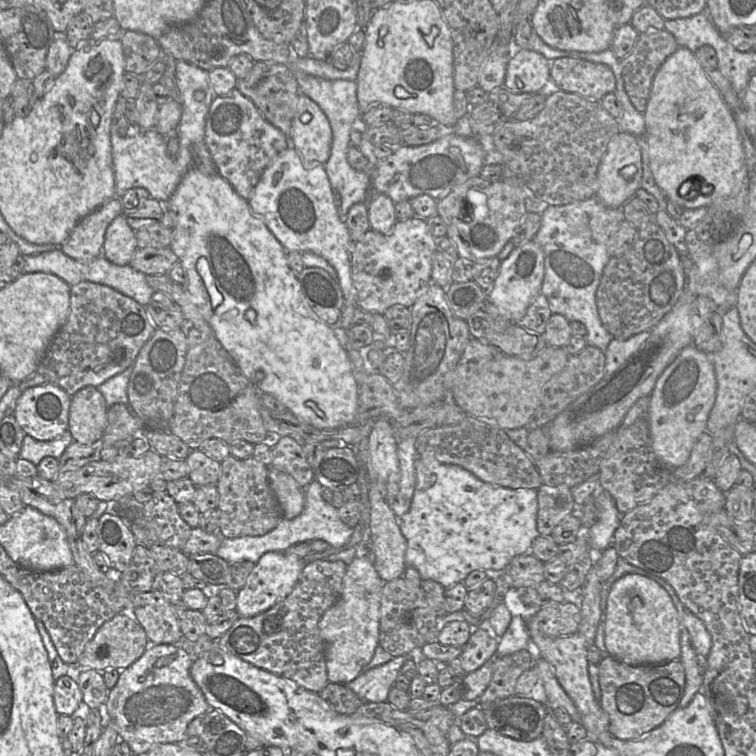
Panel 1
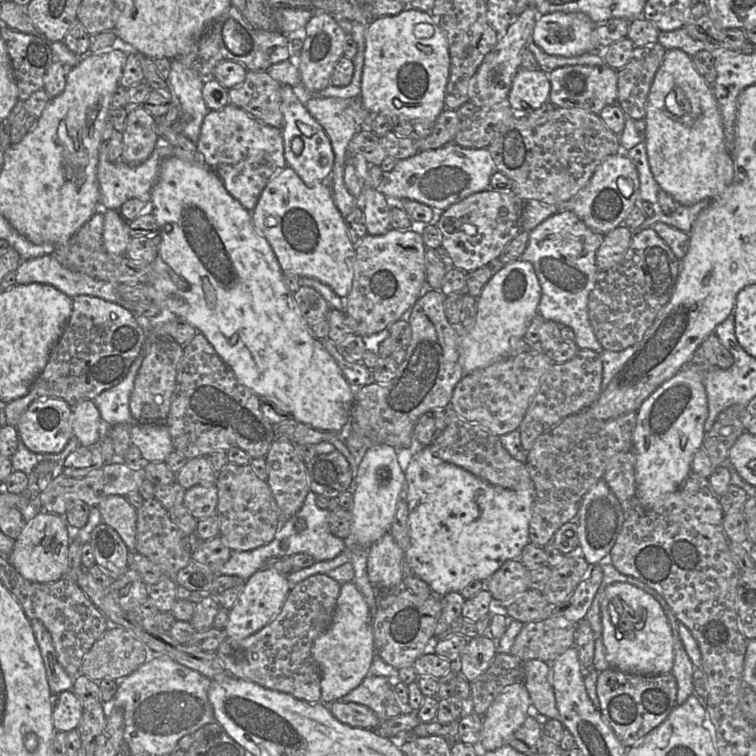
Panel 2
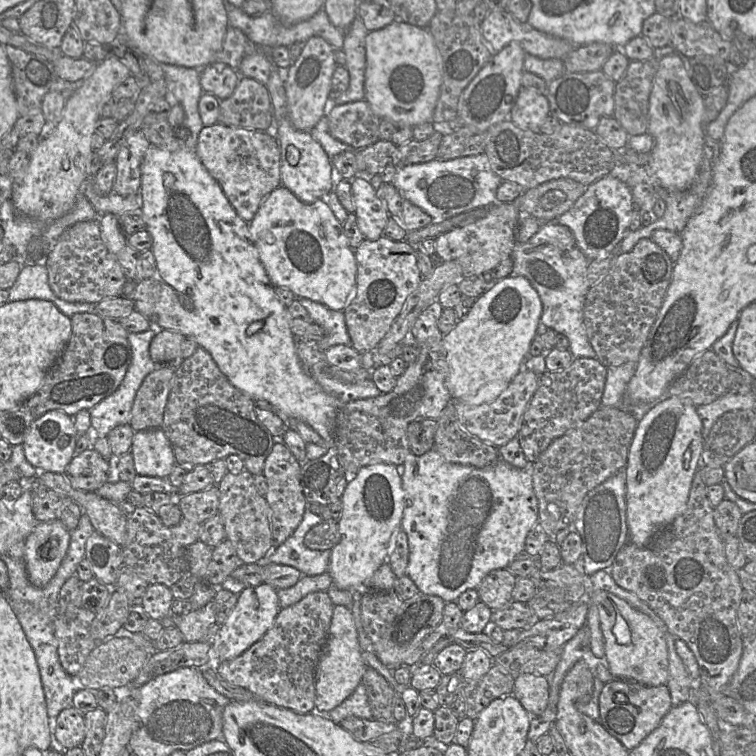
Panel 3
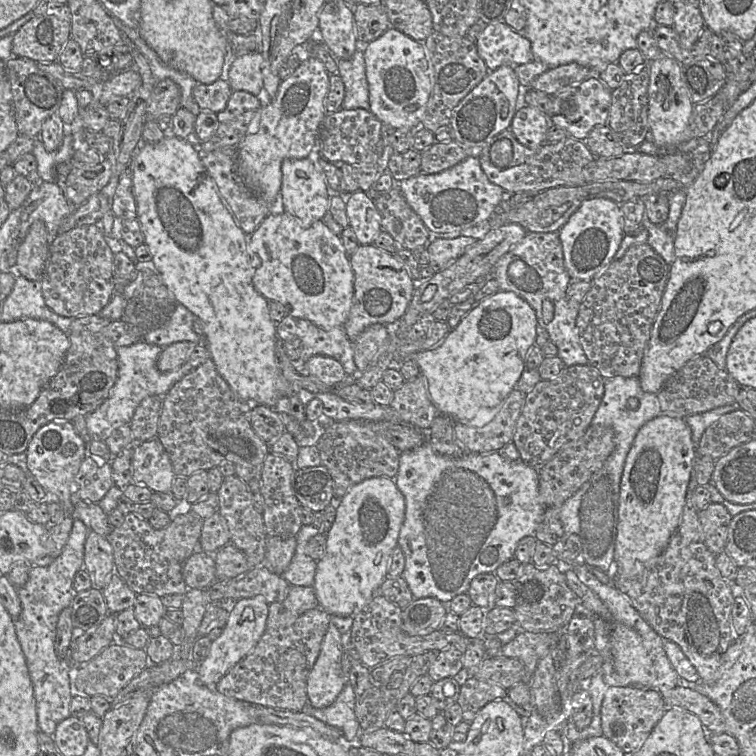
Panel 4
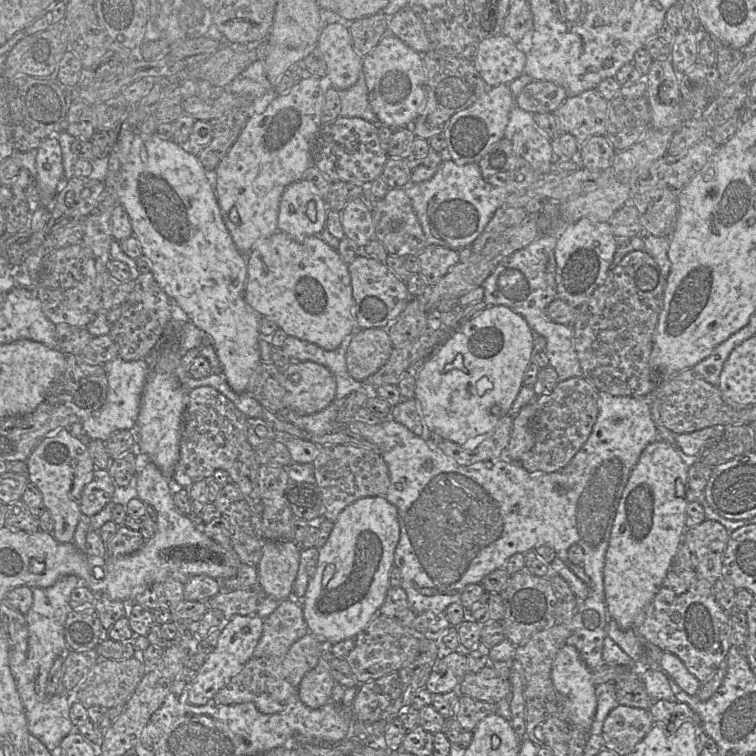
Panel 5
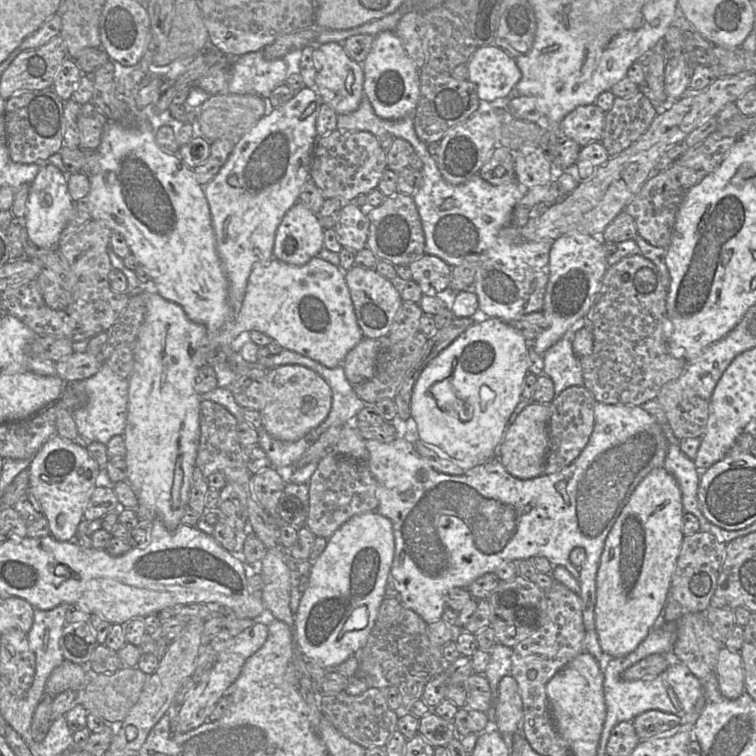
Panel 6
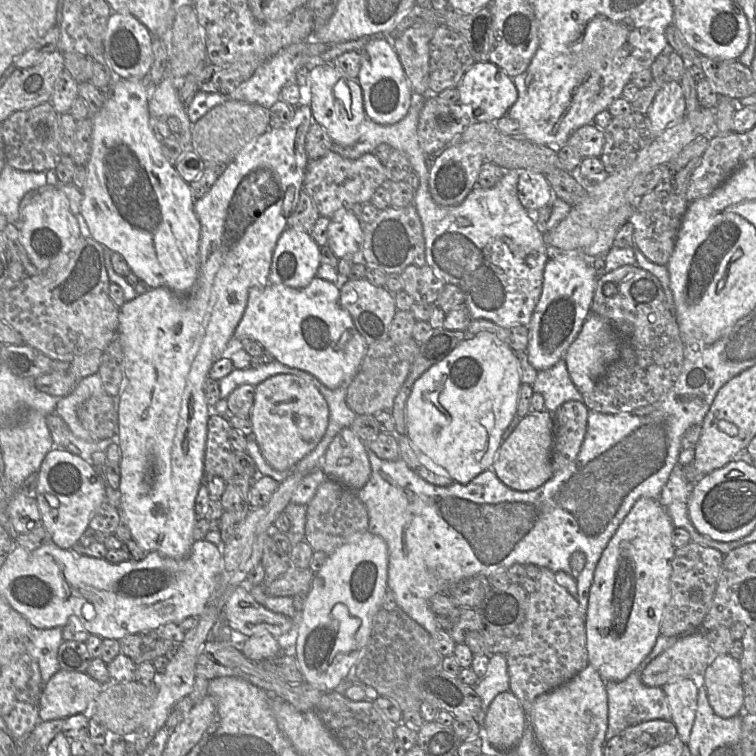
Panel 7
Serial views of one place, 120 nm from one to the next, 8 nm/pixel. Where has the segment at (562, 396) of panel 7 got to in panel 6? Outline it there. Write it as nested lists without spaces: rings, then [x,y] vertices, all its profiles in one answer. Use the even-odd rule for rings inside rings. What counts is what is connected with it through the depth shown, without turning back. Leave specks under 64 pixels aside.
[[[570,335],[562,337],[543,355],[543,374],[552,379],[556,395],[568,387],[584,384],[580,360],[574,353]]]

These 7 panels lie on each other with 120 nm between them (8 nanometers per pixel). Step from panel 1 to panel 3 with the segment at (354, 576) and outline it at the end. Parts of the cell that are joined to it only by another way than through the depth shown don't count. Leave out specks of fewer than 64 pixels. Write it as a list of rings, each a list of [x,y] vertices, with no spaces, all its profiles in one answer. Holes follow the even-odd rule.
[[[343,605],[334,606],[329,634],[315,670],[314,711],[330,711],[341,704],[361,683],[366,666],[351,610]]]

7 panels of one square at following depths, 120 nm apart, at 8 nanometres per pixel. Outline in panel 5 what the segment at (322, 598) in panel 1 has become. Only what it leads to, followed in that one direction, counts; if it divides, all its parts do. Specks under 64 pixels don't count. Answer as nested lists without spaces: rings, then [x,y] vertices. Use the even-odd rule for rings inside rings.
[[[308,632],[282,656],[252,657],[241,671],[215,694],[211,702],[216,705],[251,702],[262,713],[279,713],[299,696],[299,684],[303,676],[316,666],[326,646],[330,645]]]

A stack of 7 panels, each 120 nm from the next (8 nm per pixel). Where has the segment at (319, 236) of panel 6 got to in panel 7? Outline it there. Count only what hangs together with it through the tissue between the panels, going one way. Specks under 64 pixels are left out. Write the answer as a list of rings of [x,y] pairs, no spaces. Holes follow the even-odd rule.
[[[288,226],[273,252],[269,284],[305,288],[317,276],[320,264],[320,247],[310,233]]]

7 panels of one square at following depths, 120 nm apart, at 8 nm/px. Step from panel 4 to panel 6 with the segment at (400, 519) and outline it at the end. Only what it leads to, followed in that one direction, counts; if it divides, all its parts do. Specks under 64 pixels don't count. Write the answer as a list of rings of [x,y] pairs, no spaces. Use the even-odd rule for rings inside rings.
[[[377,511],[350,518],[327,540],[325,549],[312,563],[309,584],[301,594],[295,614],[296,642],[300,652],[325,669],[343,663],[362,649],[377,622],[380,604],[385,598],[385,587],[389,577],[395,551],[395,540],[391,521]]]

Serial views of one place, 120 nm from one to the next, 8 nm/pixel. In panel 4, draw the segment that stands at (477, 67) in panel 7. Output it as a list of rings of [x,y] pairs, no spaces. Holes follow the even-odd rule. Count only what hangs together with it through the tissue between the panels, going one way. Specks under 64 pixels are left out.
[[[505,22],[486,25],[477,38],[476,47],[488,73],[503,65],[516,67],[535,59],[530,41]]]

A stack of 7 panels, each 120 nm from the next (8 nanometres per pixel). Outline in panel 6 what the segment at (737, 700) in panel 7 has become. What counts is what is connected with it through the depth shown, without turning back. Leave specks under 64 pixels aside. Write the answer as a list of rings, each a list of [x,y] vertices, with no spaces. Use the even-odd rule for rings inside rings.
[[[722,647],[714,670],[721,694],[728,699],[737,699],[745,691],[745,675],[740,652]]]

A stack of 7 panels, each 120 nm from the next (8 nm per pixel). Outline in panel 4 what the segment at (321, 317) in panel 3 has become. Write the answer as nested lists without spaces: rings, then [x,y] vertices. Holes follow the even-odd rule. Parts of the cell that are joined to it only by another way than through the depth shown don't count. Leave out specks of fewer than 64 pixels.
[[[297,319],[296,336],[302,344],[300,357],[294,363],[297,373],[304,369],[308,359],[315,355],[322,355],[339,361],[348,376],[359,374],[354,362],[353,346],[343,326],[325,330],[308,320]]]

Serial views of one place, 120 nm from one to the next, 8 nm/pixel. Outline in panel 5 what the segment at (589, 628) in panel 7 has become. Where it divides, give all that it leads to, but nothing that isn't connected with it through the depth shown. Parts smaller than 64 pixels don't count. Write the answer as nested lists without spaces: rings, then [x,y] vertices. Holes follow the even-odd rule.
[[[657,439],[643,450],[625,485],[614,516],[603,570],[608,615],[623,630],[633,628],[635,618],[656,595],[679,549],[687,528],[688,469],[689,461],[676,445]]]

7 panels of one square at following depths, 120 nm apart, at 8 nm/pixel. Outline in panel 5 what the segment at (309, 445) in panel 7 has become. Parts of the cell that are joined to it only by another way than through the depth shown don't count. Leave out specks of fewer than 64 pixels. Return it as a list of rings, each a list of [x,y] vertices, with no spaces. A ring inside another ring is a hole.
[[[292,360],[288,366],[278,369],[283,375],[286,390],[283,397],[284,408],[292,409],[300,415],[309,415],[325,409],[335,400],[336,380],[325,366],[312,361]]]

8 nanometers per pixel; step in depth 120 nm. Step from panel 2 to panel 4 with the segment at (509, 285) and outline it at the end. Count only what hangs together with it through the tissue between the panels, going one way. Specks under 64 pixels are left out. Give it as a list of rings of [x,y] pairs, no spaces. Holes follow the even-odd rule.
[[[498,291],[493,296],[480,302],[476,307],[468,312],[468,314],[461,320],[458,326],[451,330],[450,334],[442,345],[414,354],[409,357],[409,359],[414,360],[418,364],[420,374],[426,378],[429,397],[440,414],[448,415],[453,420],[466,423],[470,426],[482,427],[488,424],[497,415],[507,396],[515,389],[523,371],[526,368],[526,357],[528,352],[535,344],[537,326],[538,322],[535,311],[525,300],[513,292]]]

